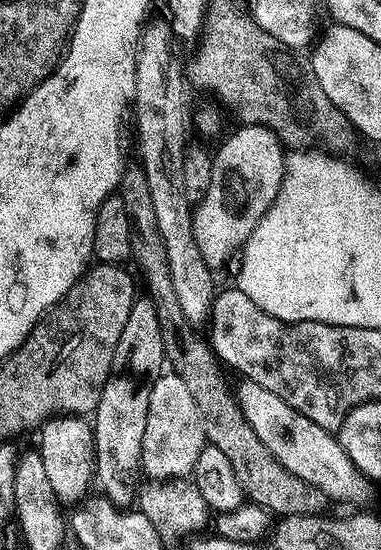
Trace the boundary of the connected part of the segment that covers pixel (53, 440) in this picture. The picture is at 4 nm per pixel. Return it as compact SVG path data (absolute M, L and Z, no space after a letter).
M57 415L39 428L39 435L38 450L46 464L50 486L54 488L61 504L77 504L93 490L96 477L96 446L91 422L78 415Z

